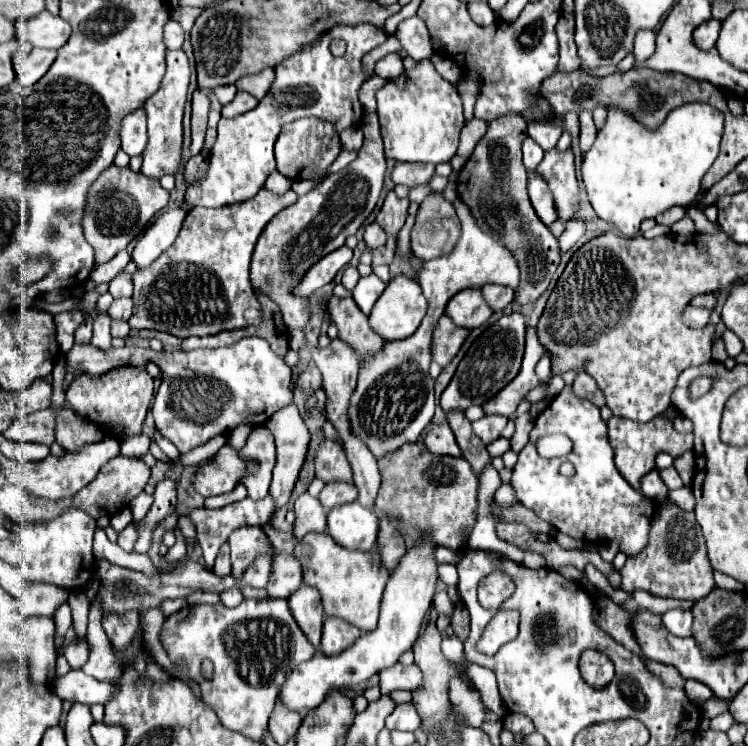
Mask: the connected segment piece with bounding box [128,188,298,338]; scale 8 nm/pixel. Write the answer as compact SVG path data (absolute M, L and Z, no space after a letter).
M262 188L254 198L240 204L228 204L222 208L202 208L202 206L192 208L186 214L182 230L174 240L174 244L148 268L136 270L132 274L134 314L128 320L130 328L160 330L178 338L188 338L188 336L212 336L224 330L258 326L260 302L256 300L250 284L250 256L268 220L272 220L272 216L276 216L282 208L294 204L296 200L298 196L292 190L288 190L282 198L278 198Z

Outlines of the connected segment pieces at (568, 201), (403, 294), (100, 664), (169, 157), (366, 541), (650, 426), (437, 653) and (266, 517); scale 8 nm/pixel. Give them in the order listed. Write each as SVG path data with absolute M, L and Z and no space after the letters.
M550 150L544 154L542 162L536 168L536 174L548 184L556 198L556 208L558 216L562 220L570 220L576 216L580 210L580 200L578 200L578 182L574 174L574 154L572 150L558 152Z
M400 274L400 276L390 280L384 294L376 300L368 320L370 320L370 326L374 328L374 332L378 336L382 336L384 340L388 340L388 342L402 340L402 338L412 336L418 330L418 326L420 326L420 322L422 322L422 318L426 314L426 308L428 308L428 302L426 302L426 298L422 294L420 284L414 278L408 278L408 276Z
M94 602L90 608L88 646L90 646L90 656L88 656L88 662L82 666L82 672L86 672L88 676L94 676L96 680L112 682L112 676L116 676L120 668L116 668L114 650L102 628L102 614L98 608L98 602Z
M166 50L166 74L162 78L162 86L156 94L152 94L144 108L148 112L148 146L142 152L142 174L144 176L164 176L164 174L176 174L180 168L180 154L182 154L182 114L186 104L186 92L188 92L188 80L190 80L190 68L188 68L188 56L184 50Z
M358 502L336 506L328 512L328 534L348 550L370 552L376 548L378 516Z
M662 414L656 416L650 422L644 422L644 424L612 416L608 420L608 436L610 436L610 444L612 444L614 450L614 462L616 462L618 472L636 490L640 490L640 478L654 468L654 458L656 458L658 452L668 452L674 458L682 456L684 452L692 450L692 438L694 438L692 434L678 434L674 430L672 422L666 416L662 416Z
M428 624L426 630L422 632L422 636L416 640L414 644L414 662L418 664L418 668L422 670L424 676L424 688L412 692L412 702L422 718L422 722L432 728L432 730L440 730L448 718L450 712L450 702L448 702L448 682L452 676L458 676L458 670L452 666L452 662L448 662L440 650L440 642L442 642L442 634L438 632L438 628L434 624Z
M268 494L264 500L258 500L258 502L254 502L254 500L250 500L250 498L244 498L244 500L236 502L236 504L228 504L228 506L224 506L224 508L220 508L220 510L208 510L208 508L194 510L194 512L190 514L190 518L192 518L192 522L194 522L196 530L198 530L198 544L200 544L202 552L204 552L206 566L212 568L214 558L216 558L220 546L228 540L228 536L230 536L236 528L242 528L242 526L264 526L264 524L268 524L268 522L272 520L274 512L276 512L276 504L274 504L274 500L272 500L270 494Z

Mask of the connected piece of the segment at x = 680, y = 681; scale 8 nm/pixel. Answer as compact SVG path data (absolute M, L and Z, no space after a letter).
M640 656L640 660L644 660L646 668L650 668L652 674L656 674L664 686L670 686L670 688L684 688L684 678L680 678L680 672L674 668L674 666L668 666L668 664L660 664L660 662L654 662L654 660L646 660L646 656Z

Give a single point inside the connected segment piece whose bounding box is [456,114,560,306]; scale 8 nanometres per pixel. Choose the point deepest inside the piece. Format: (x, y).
(493, 181)

